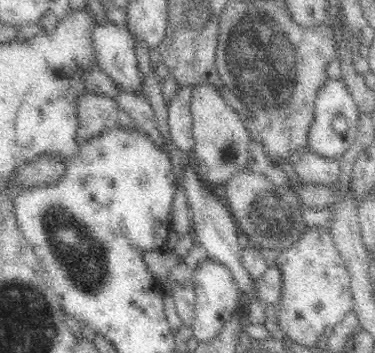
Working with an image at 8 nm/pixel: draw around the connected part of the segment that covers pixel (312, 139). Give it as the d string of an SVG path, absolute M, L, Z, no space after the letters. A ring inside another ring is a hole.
M326 79L322 87L318 89L314 101L314 119L308 131L308 149L311 153L322 158L338 158L346 155L347 152L353 153L354 139L356 139L356 128L358 127L358 108L352 99L352 94L343 80ZM342 117L346 123L346 131L339 133L334 128L334 121Z

